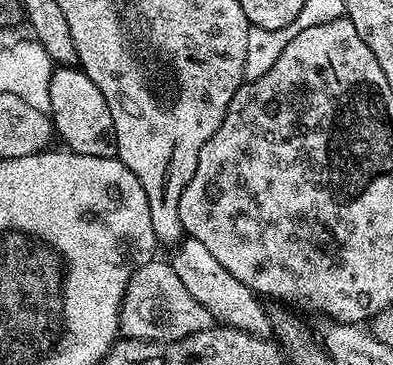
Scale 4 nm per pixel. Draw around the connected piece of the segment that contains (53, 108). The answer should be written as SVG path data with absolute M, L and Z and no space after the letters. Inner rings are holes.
M57 66L51 74L49 87L49 118L53 122L53 131L58 141L62 140L64 147L75 154L91 154L91 158L116 157L117 135L115 134L115 118L111 118L111 110L107 107L107 98L99 91L99 86L87 78L77 66Z

